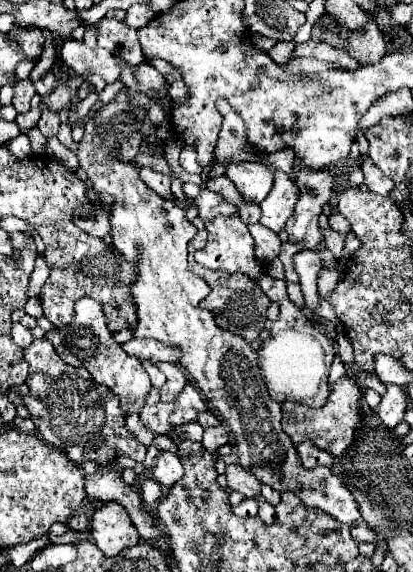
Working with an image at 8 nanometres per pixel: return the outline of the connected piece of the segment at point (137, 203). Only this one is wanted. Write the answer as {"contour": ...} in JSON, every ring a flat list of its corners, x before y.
{"contour":[[90,119,84,125,84,137,78,147,78,161,86,171,94,191,98,195,108,193,114,197,110,205,112,243,126,257,126,261,138,263,136,281,132,283,132,297,138,315,134,335,152,337,156,341,178,345,182,349,180,365,186,367,188,375,208,399,210,409,220,415,222,421,226,421,228,429,234,433,236,455,240,457,240,465,246,471,254,473,260,483,266,483,280,493,296,493,306,507,322,509,340,523,346,523,353,539,374,543,376,533,368,529,366,521,360,515,358,503,344,487,344,483,328,467,306,471,300,465,290,437,280,427,280,405,266,393,266,385,260,377,256,351,252,349,252,345,246,339,214,325,210,311,198,309,198,301,202,301,210,293,210,287,202,277,188,271,186,247,198,233,196,227,184,217,184,211,176,203,158,197,140,181,134,163,120,161,118,155,120,149,108,149,96,133,94,119]]}

